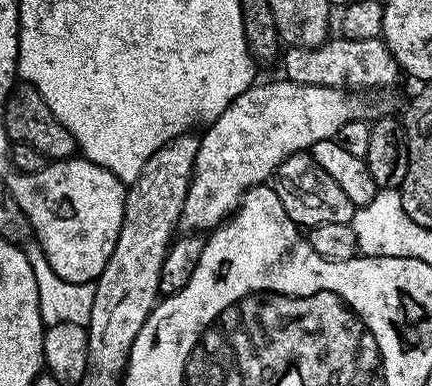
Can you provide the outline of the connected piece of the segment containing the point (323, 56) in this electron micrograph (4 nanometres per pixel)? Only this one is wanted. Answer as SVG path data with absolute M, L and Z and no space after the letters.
M329 38L317 48L294 48L285 47L282 52L282 65L284 64L283 75L295 84L306 86L330 86L331 88L343 88L345 90L364 90L360 88L388 88L396 79L401 79L400 67L385 46L383 39L367 40L345 40L343 38Z

